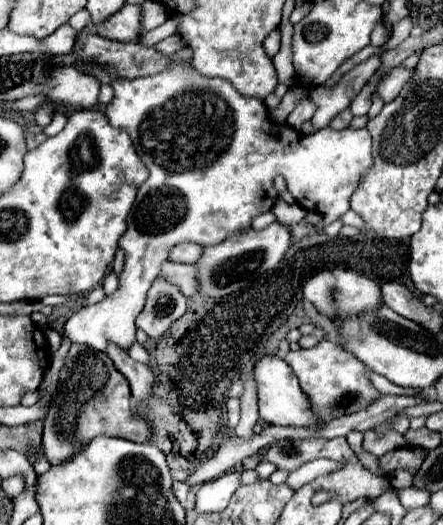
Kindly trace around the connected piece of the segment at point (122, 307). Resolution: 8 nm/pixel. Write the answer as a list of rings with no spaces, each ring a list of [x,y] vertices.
[[[171,63],[171,67],[159,75],[151,75],[151,77],[141,77],[141,79],[121,79],[117,83],[113,83],[113,89],[115,89],[115,99],[105,107],[105,113],[111,121],[113,127],[119,127],[119,129],[125,129],[135,145],[135,151],[137,155],[141,157],[143,165],[149,169],[149,179],[141,185],[141,189],[137,191],[137,199],[133,203],[133,209],[127,217],[127,231],[123,233],[123,237],[119,239],[119,247],[125,251],[125,267],[119,275],[119,287],[115,293],[107,295],[103,301],[95,303],[95,305],[87,305],[83,309],[79,309],[77,313],[73,313],[69,317],[69,321],[65,323],[65,333],[67,337],[73,341],[73,343],[81,343],[81,345],[89,345],[97,351],[105,351],[109,343],[113,345],[119,345],[121,349],[129,349],[133,343],[135,343],[135,319],[137,315],[141,313],[143,305],[145,305],[145,297],[147,297],[147,291],[153,283],[153,279],[159,275],[159,267],[161,263],[167,259],[165,255],[165,249],[177,245],[177,243],[183,243],[183,241],[189,241],[189,243],[199,243],[199,245],[215,245],[215,243],[221,243],[225,237],[229,237],[231,233],[235,231],[241,231],[241,229],[247,229],[251,225],[251,219],[255,215],[261,215],[265,211],[271,211],[271,207],[275,205],[277,201],[277,191],[273,187],[273,177],[275,175],[281,175],[285,181],[287,181],[287,189],[289,193],[295,197],[297,205],[303,207],[305,211],[315,211],[315,213],[321,213],[321,215],[327,215],[327,223],[339,219],[347,209],[349,209],[349,197],[351,193],[357,189],[357,183],[359,183],[359,177],[369,169],[369,165],[373,163],[371,161],[371,135],[367,129],[343,129],[343,131],[333,131],[331,127],[327,127],[327,137],[321,137],[317,133],[313,135],[301,135],[299,131],[295,129],[289,129],[289,125],[277,125],[277,123],[271,123],[267,119],[267,107],[263,105],[263,101],[255,99],[255,97],[243,97],[235,91],[235,87],[227,81],[227,79],[209,79],[209,77],[203,77],[199,75],[193,67],[185,67],[185,65],[177,65],[177,63]]]

